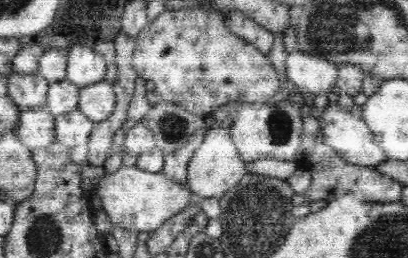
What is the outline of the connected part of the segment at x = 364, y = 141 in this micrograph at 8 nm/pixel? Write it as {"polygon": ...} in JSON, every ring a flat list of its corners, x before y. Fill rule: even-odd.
{"polygon":[[338,101,327,106,321,116,318,131,323,131,323,144,335,150,345,161,373,167,388,160,364,120,341,111]]}

